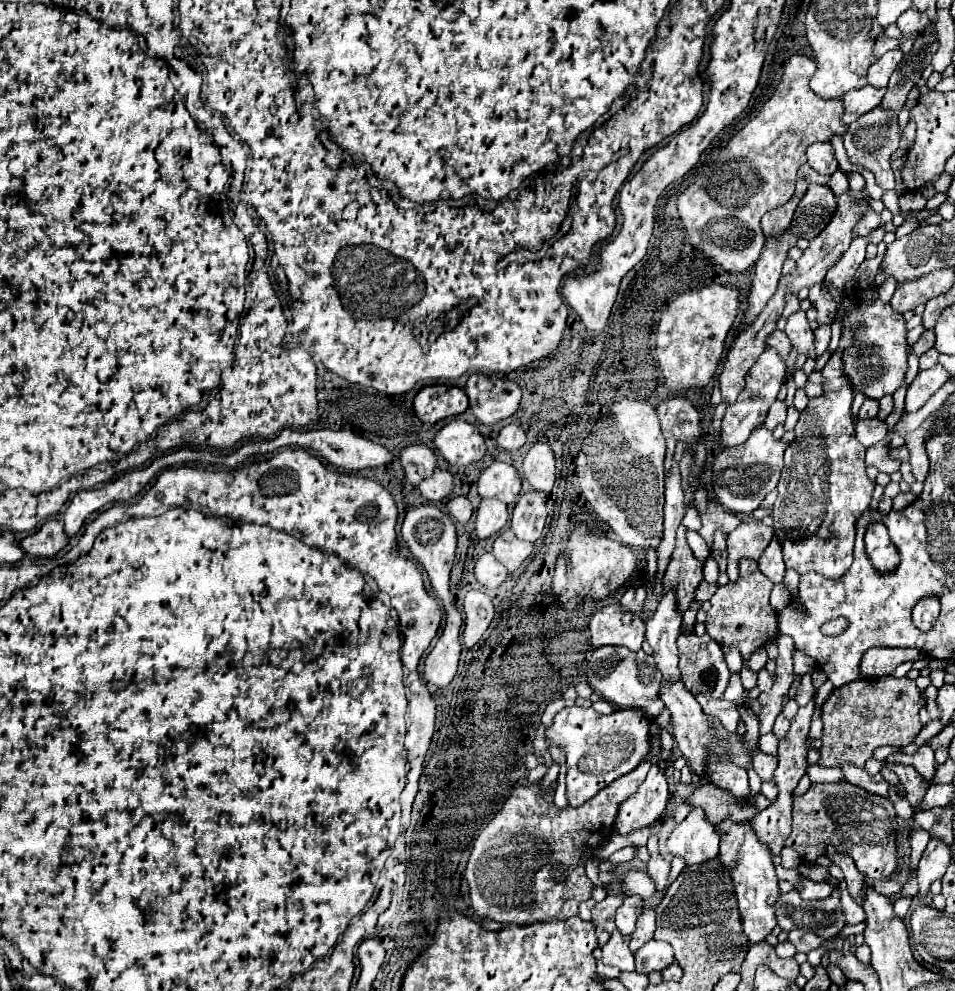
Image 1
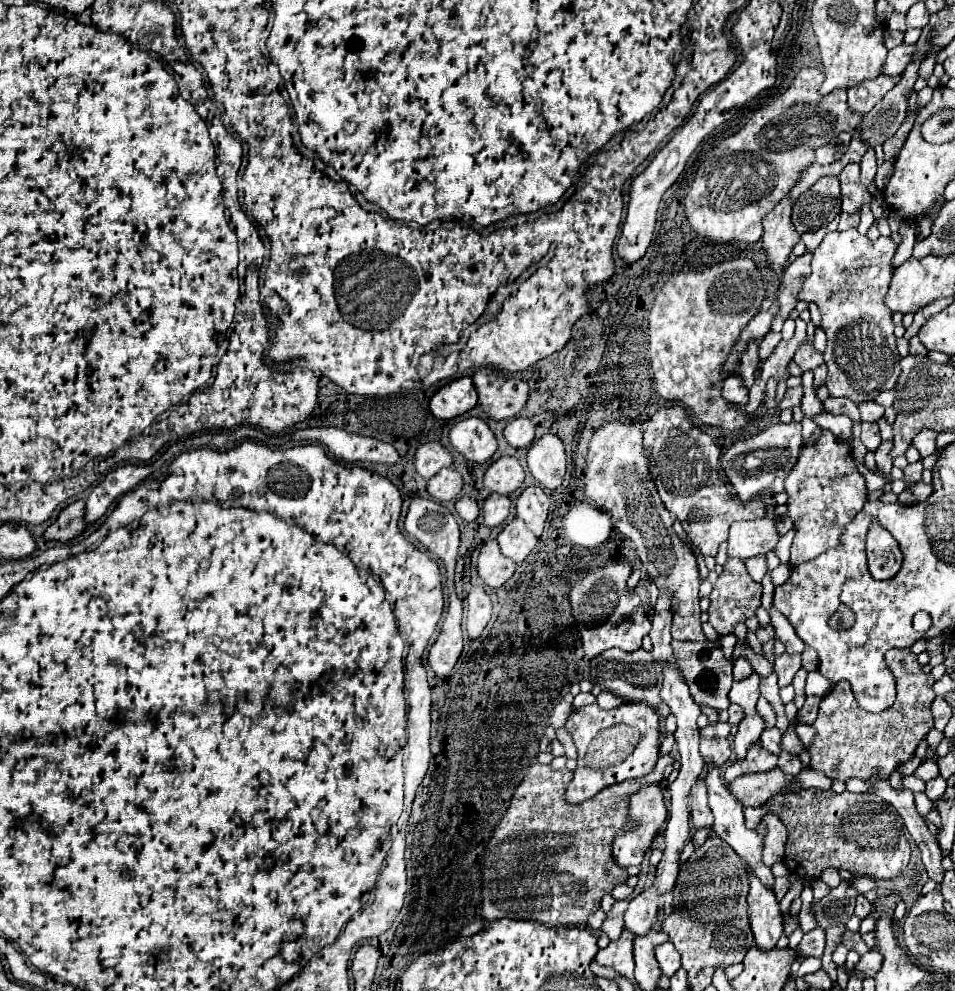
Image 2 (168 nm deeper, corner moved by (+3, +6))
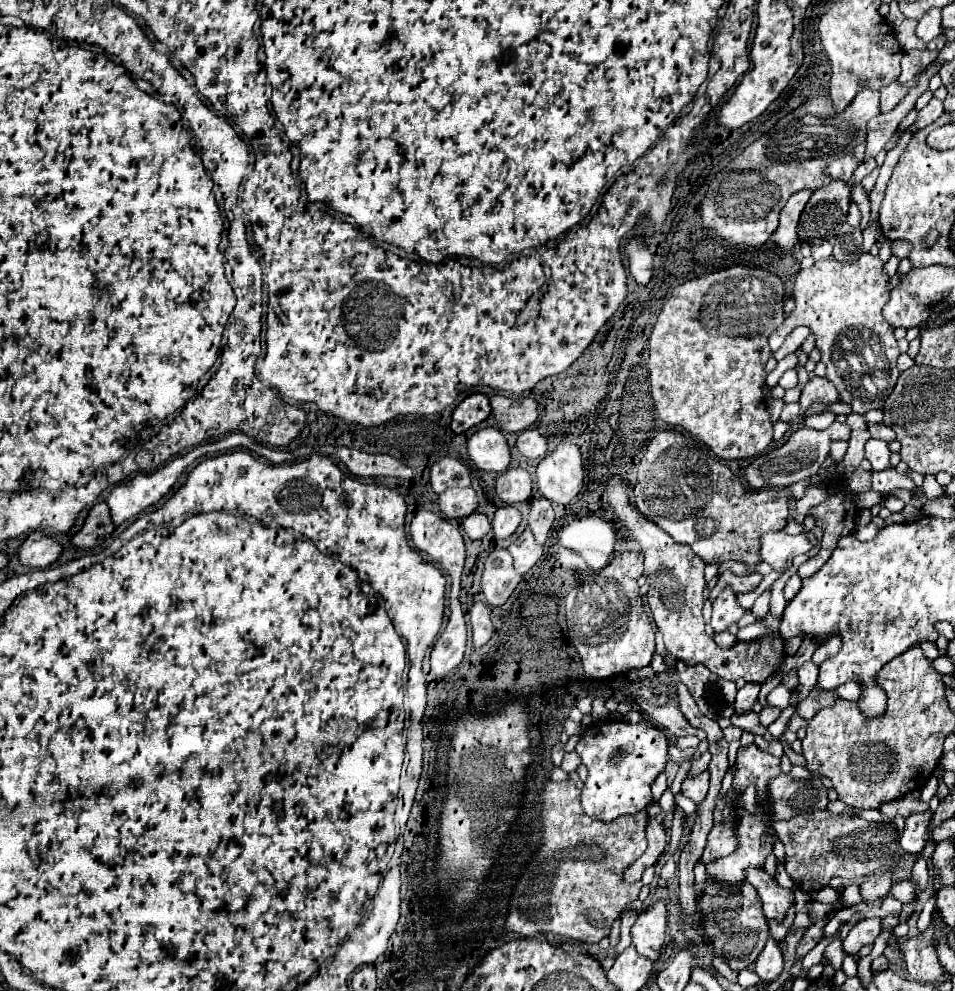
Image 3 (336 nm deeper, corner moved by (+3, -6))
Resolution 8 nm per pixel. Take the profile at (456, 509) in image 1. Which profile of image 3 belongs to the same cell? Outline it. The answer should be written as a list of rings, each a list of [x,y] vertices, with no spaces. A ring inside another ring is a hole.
[[[474,512],[466,520],[462,520],[462,528],[472,540],[482,540],[492,530],[492,524],[482,512]]]

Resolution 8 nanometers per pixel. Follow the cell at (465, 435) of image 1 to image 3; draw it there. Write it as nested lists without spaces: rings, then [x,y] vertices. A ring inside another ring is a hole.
[[[482,428],[468,440],[468,456],[476,468],[502,474],[510,464],[510,446],[498,428]]]

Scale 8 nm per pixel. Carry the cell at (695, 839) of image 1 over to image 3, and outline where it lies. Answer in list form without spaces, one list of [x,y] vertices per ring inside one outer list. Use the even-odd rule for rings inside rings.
[[[704,770],[694,778],[684,778],[682,782],[682,794],[692,798],[696,804],[700,804],[708,792],[708,780],[710,780],[710,772]]]

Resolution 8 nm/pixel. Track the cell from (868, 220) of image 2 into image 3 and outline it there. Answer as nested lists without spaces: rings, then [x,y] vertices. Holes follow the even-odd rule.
[[[869,224],[868,227],[862,231],[863,235],[863,251],[869,252],[871,247],[876,244],[877,239],[882,235],[882,230],[879,226]]]

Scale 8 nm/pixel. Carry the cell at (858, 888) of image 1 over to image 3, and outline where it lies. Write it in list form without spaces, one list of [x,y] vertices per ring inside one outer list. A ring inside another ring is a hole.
[[[868,918],[868,920],[860,920],[850,934],[842,940],[842,950],[846,954],[858,954],[858,950],[866,944],[872,944],[876,940],[876,936],[882,932],[882,922],[880,918]]]

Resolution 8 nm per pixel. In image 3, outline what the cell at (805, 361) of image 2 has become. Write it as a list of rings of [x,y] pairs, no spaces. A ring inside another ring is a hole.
[[[816,376],[804,386],[800,402],[798,402],[800,404],[798,418],[804,418],[804,414],[808,412],[808,408],[814,402],[820,402],[820,404],[836,404],[838,402],[838,392],[836,392],[834,384],[830,384],[830,380]]]

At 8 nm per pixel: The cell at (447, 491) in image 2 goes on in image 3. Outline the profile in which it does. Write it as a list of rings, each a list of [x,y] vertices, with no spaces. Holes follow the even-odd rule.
[[[448,488],[446,492],[440,494],[438,506],[446,518],[460,520],[476,512],[478,498],[472,488]]]

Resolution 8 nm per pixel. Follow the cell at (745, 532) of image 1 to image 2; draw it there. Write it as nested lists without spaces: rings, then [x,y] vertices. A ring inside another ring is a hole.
[[[772,518],[734,522],[730,526],[728,556],[746,560],[758,554],[772,552],[776,548],[776,542],[778,542],[778,532]]]

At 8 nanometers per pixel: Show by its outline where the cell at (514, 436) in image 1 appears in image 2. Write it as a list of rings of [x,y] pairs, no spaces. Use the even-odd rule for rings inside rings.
[[[512,418],[504,428],[504,438],[514,448],[524,448],[534,438],[534,424],[528,418]]]

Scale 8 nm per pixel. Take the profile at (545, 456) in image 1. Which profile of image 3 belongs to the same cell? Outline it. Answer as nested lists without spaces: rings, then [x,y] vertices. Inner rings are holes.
[[[562,442],[538,464],[536,476],[540,494],[550,502],[566,506],[574,496],[582,492],[586,478],[580,448],[572,442]]]

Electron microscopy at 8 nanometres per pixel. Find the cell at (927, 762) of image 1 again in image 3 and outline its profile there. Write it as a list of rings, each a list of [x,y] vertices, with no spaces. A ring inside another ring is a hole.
[[[930,810],[924,812],[924,814],[912,814],[906,820],[906,828],[904,828],[904,834],[902,834],[902,840],[900,840],[900,846],[904,848],[906,854],[916,856],[930,842],[930,832],[926,828],[928,816],[930,816]]]

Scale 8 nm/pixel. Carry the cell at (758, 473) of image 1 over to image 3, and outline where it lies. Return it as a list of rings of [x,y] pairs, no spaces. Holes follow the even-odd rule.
[[[834,422],[830,428],[826,430],[812,430],[812,428],[798,428],[782,446],[768,450],[764,456],[758,456],[750,462],[750,466],[746,468],[746,480],[750,484],[750,488],[760,490],[760,488],[788,488],[804,478],[810,478],[814,474],[818,474],[818,470],[822,468],[824,460],[830,454],[830,444],[836,440],[848,440],[850,438],[850,428],[848,424],[840,424]]]

